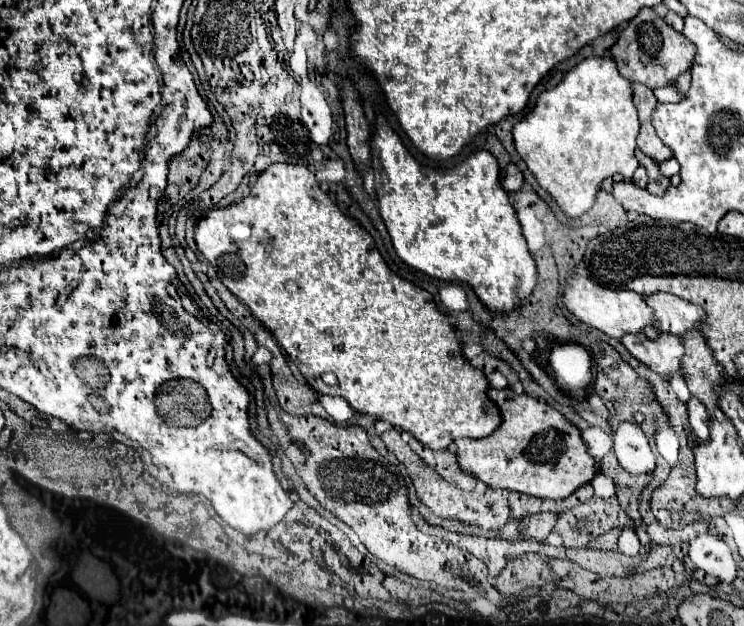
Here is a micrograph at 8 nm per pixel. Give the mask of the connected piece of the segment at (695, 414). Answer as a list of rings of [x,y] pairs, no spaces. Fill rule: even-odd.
[[[691,396],[687,402],[687,410],[689,410],[691,428],[697,436],[697,440],[701,444],[707,444],[707,440],[709,440],[709,414],[705,412],[705,406],[699,400],[693,400],[693,396]]]

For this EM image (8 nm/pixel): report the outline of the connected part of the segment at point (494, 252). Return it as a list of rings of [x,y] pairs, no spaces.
[[[379,118],[371,140],[371,156],[381,218],[393,240],[397,256],[407,266],[445,282],[461,280],[469,284],[479,302],[491,314],[509,314],[531,298],[533,288],[537,286],[535,260],[527,250],[527,242],[521,234],[521,224],[517,220],[515,208],[511,206],[507,192],[499,184],[499,166],[493,154],[479,150],[455,168],[435,170],[437,166],[419,162],[405,148],[401,138],[389,128],[389,124]]]

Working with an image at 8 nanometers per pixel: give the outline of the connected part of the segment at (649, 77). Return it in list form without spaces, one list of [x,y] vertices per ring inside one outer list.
[[[643,8],[633,20],[629,20],[621,28],[617,42],[609,48],[609,54],[625,80],[629,80],[631,84],[645,84],[655,90],[671,86],[683,72],[691,70],[695,48],[693,42],[685,40],[681,32],[669,28],[663,18],[653,12],[653,8]]]

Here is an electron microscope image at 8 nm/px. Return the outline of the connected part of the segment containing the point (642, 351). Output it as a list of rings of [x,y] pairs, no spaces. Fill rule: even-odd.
[[[659,334],[657,340],[649,340],[643,336],[625,336],[623,346],[629,350],[633,358],[643,362],[647,368],[657,372],[659,376],[671,380],[675,372],[683,374],[681,356],[685,354],[683,342],[677,336]]]

